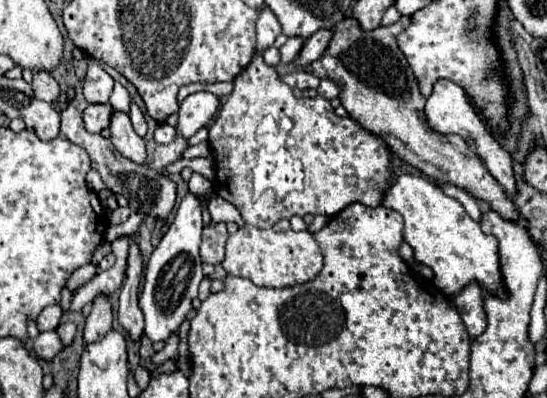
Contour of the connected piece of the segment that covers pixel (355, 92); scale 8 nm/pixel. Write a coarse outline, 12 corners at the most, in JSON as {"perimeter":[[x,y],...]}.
{"perimeter":[[410,17],[326,49],[350,117],[402,161],[462,187],[504,219],[514,203],[466,139],[432,133],[396,45]]}

